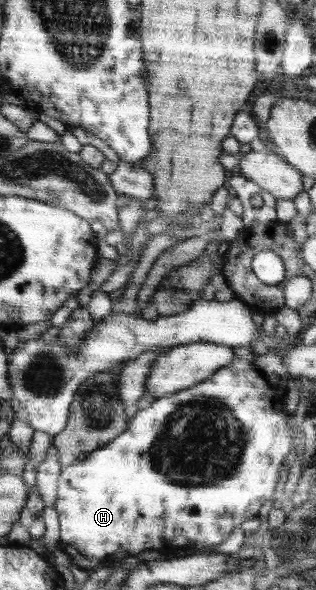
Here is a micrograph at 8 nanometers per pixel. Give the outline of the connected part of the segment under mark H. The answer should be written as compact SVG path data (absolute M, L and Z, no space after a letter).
M235 355L229 365L220 367L213 375L197 385L156 398L151 407L139 410L130 419L128 428L109 444L81 457L75 464L69 464L69 467L62 467L59 482L57 482L57 501L53 508L57 510L59 516L61 537L59 546L69 556L72 566L92 572L98 567L109 566L110 560L117 552L125 552L133 556L144 551L158 551L166 556L167 551L173 551L179 547L215 547L225 542L237 526L258 516L261 506L275 494L281 467L285 457L291 451L291 435L287 425L287 416L290 414L283 405L283 400L285 400L283 388L270 384L256 366Z

